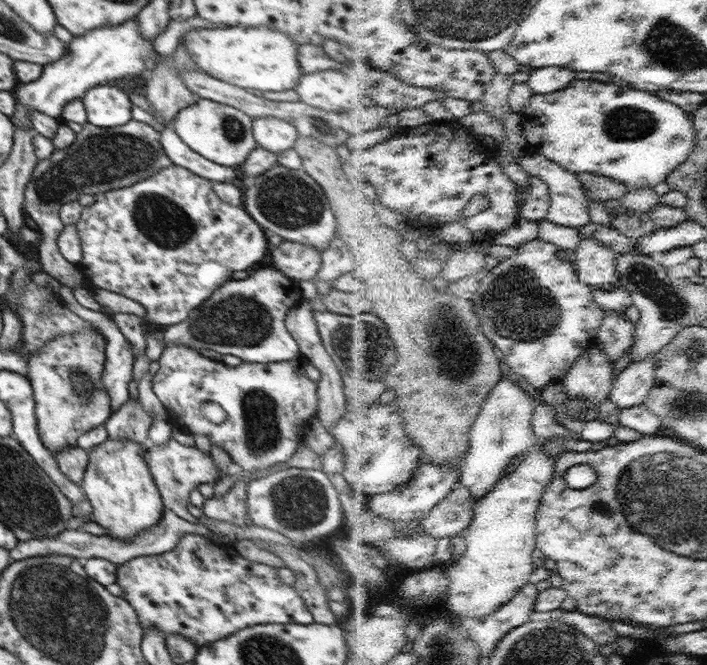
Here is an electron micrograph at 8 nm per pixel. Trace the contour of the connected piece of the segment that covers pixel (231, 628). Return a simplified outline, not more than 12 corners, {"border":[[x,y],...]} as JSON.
{"border":[[188,533],[118,566],[143,632],[314,623],[276,567]]}

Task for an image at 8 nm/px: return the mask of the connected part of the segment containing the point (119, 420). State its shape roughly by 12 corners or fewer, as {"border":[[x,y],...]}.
{"border":[[129,398],[105,423],[110,439],[149,443],[153,418]]}

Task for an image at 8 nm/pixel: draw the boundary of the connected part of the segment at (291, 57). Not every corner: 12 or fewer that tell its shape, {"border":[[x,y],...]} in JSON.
{"border":[[268,26],[194,28],[180,38],[213,78],[294,89],[299,45]]}

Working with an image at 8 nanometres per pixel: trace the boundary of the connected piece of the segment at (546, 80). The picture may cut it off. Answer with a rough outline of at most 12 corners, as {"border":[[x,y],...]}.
{"border":[[560,65],[531,72],[529,84],[535,94],[568,89],[576,70]]}

